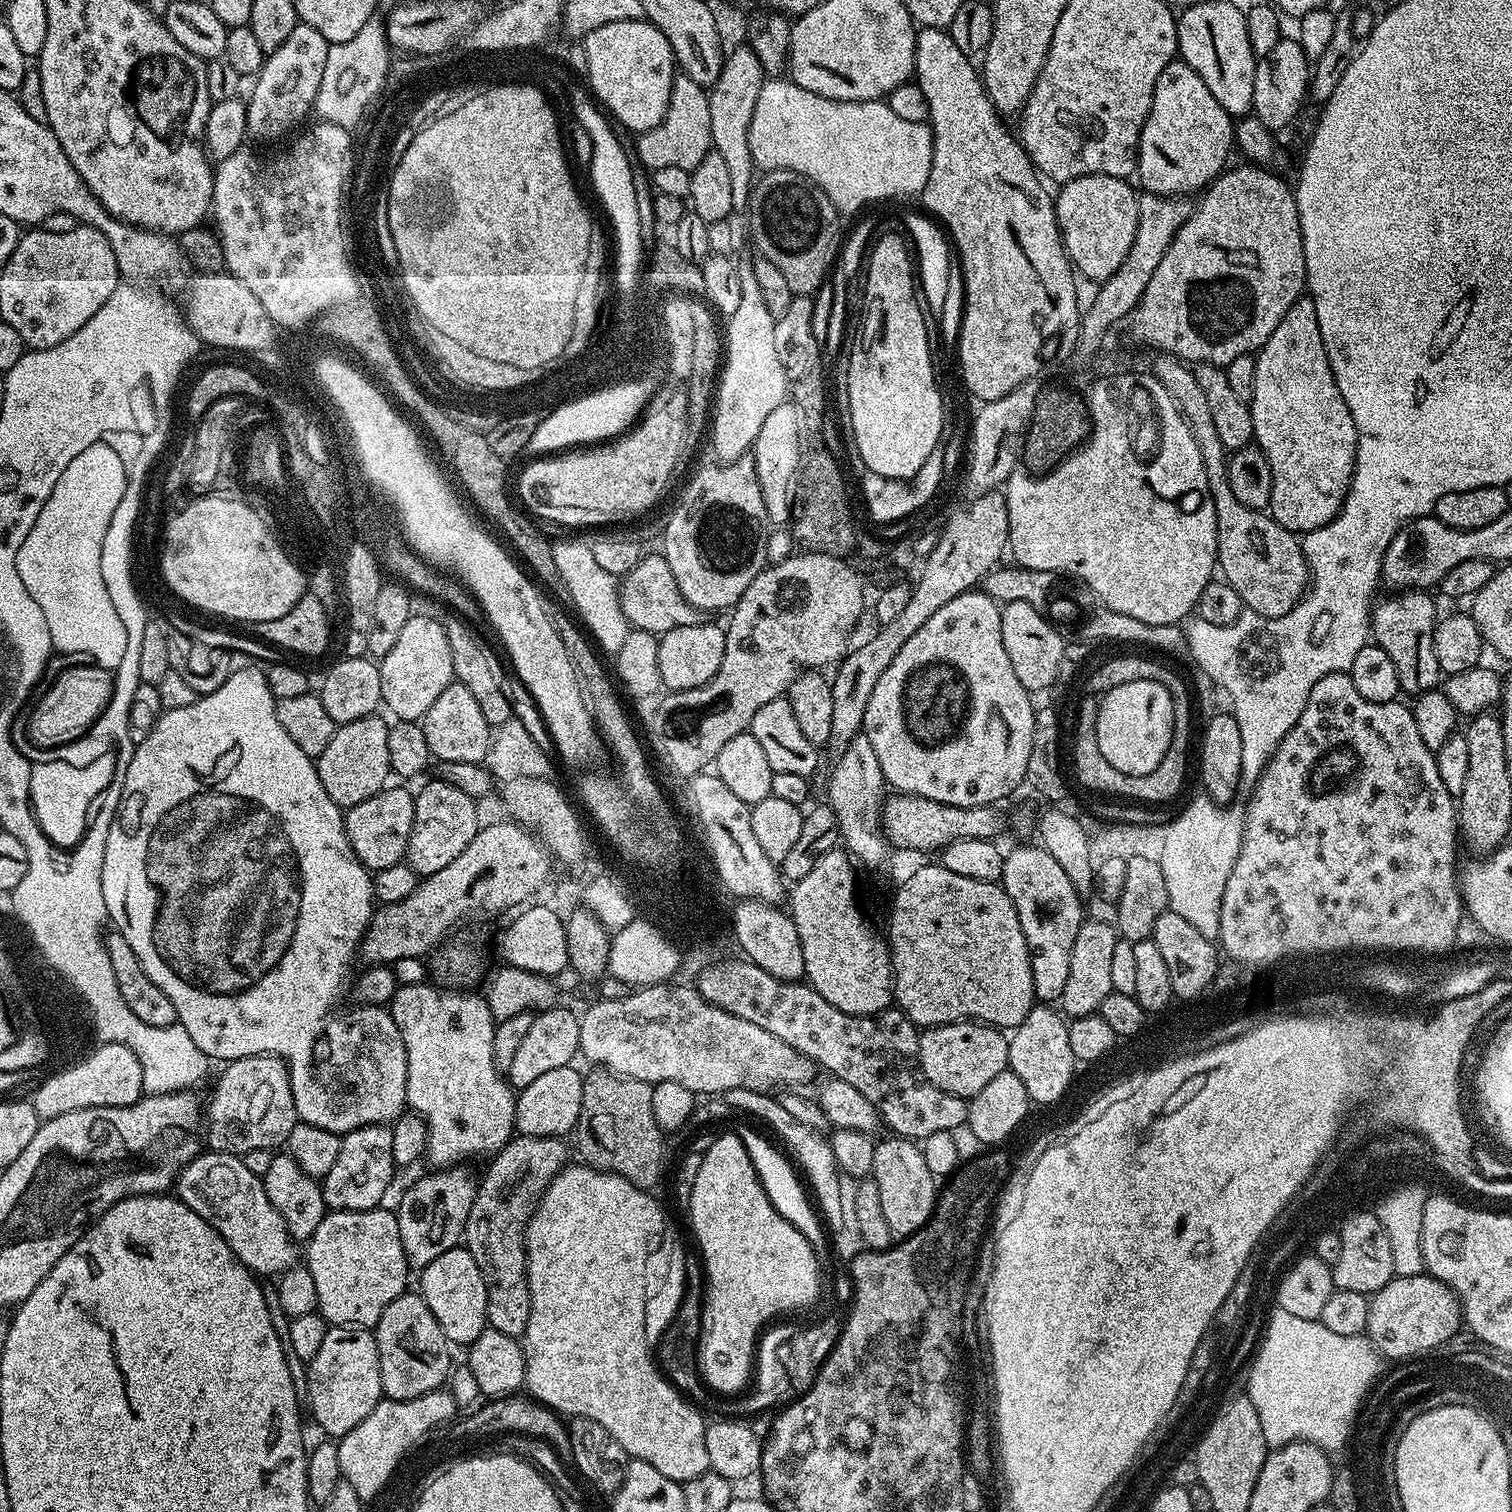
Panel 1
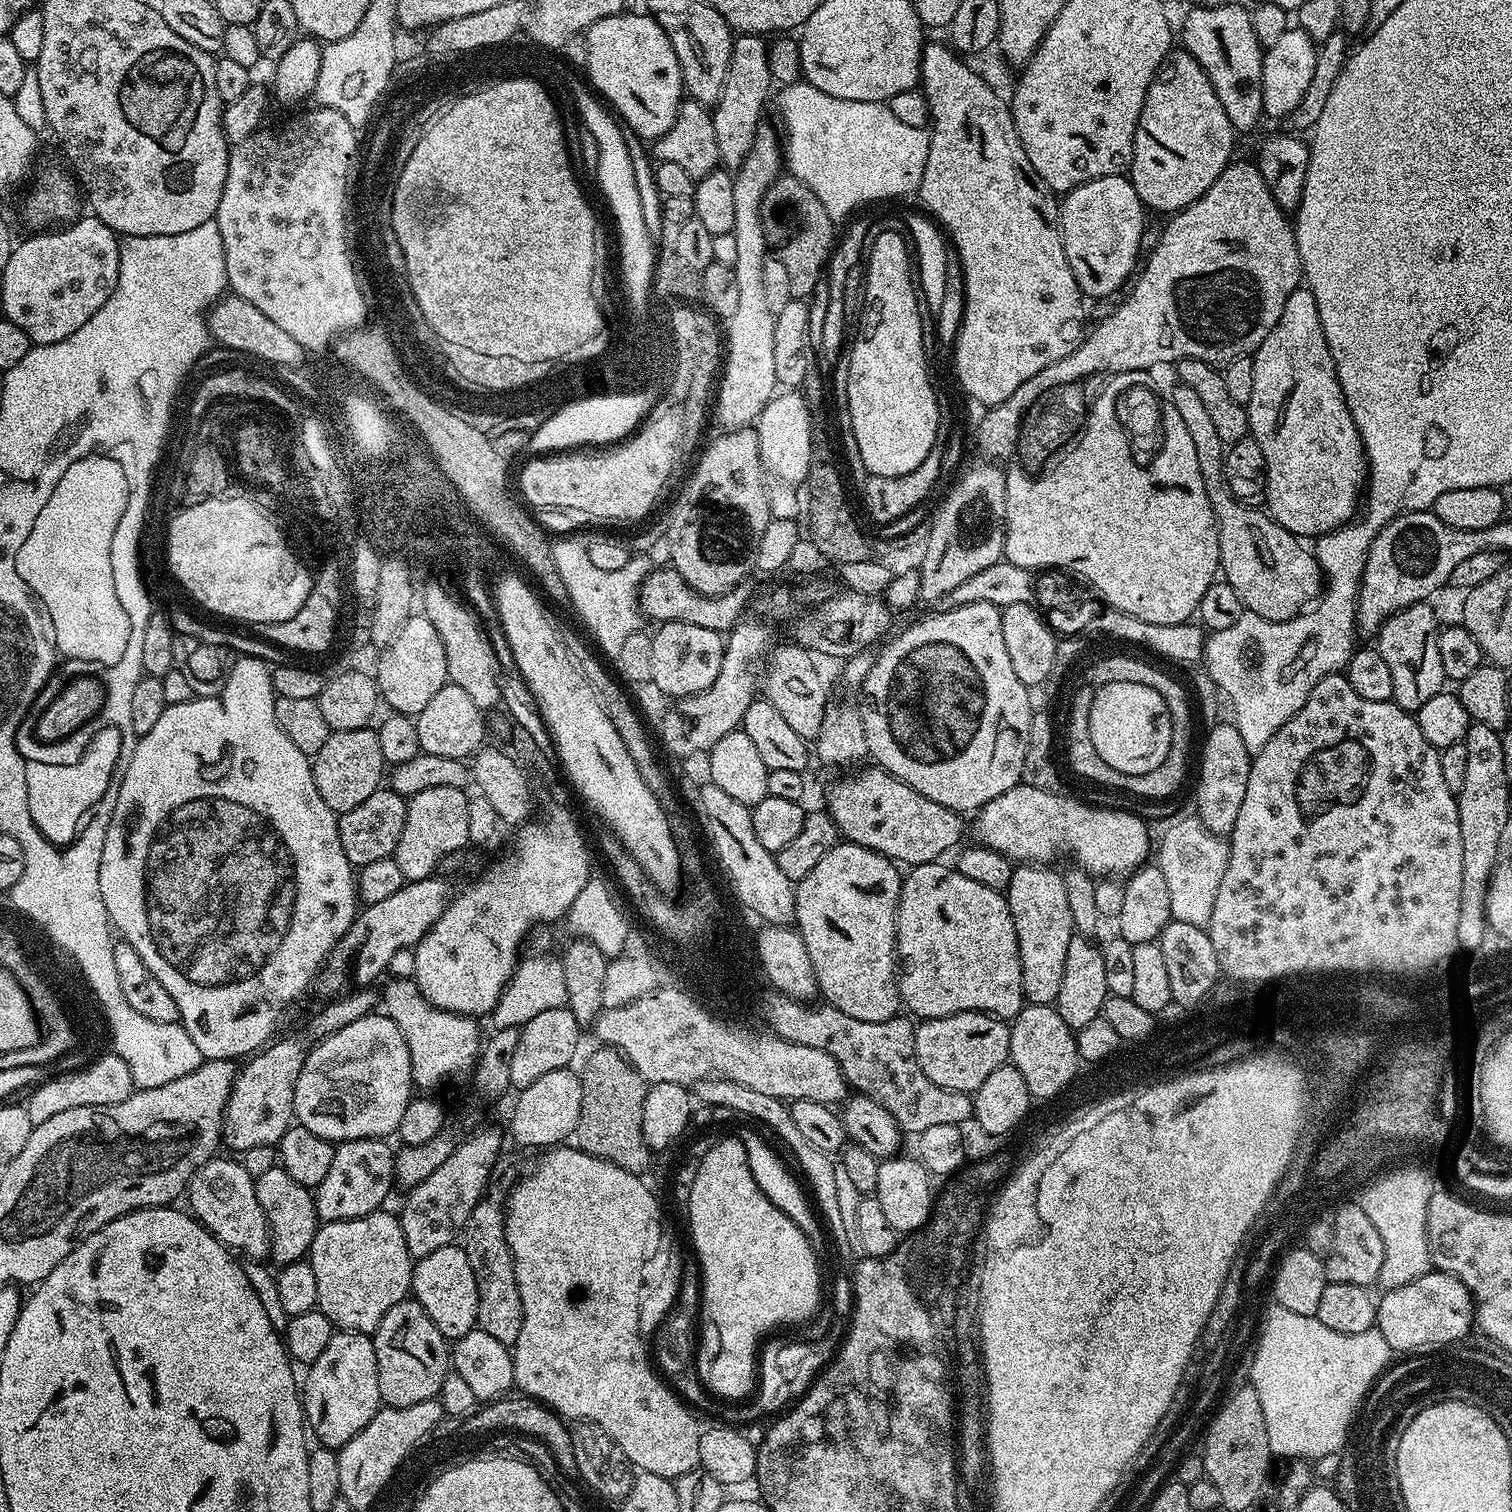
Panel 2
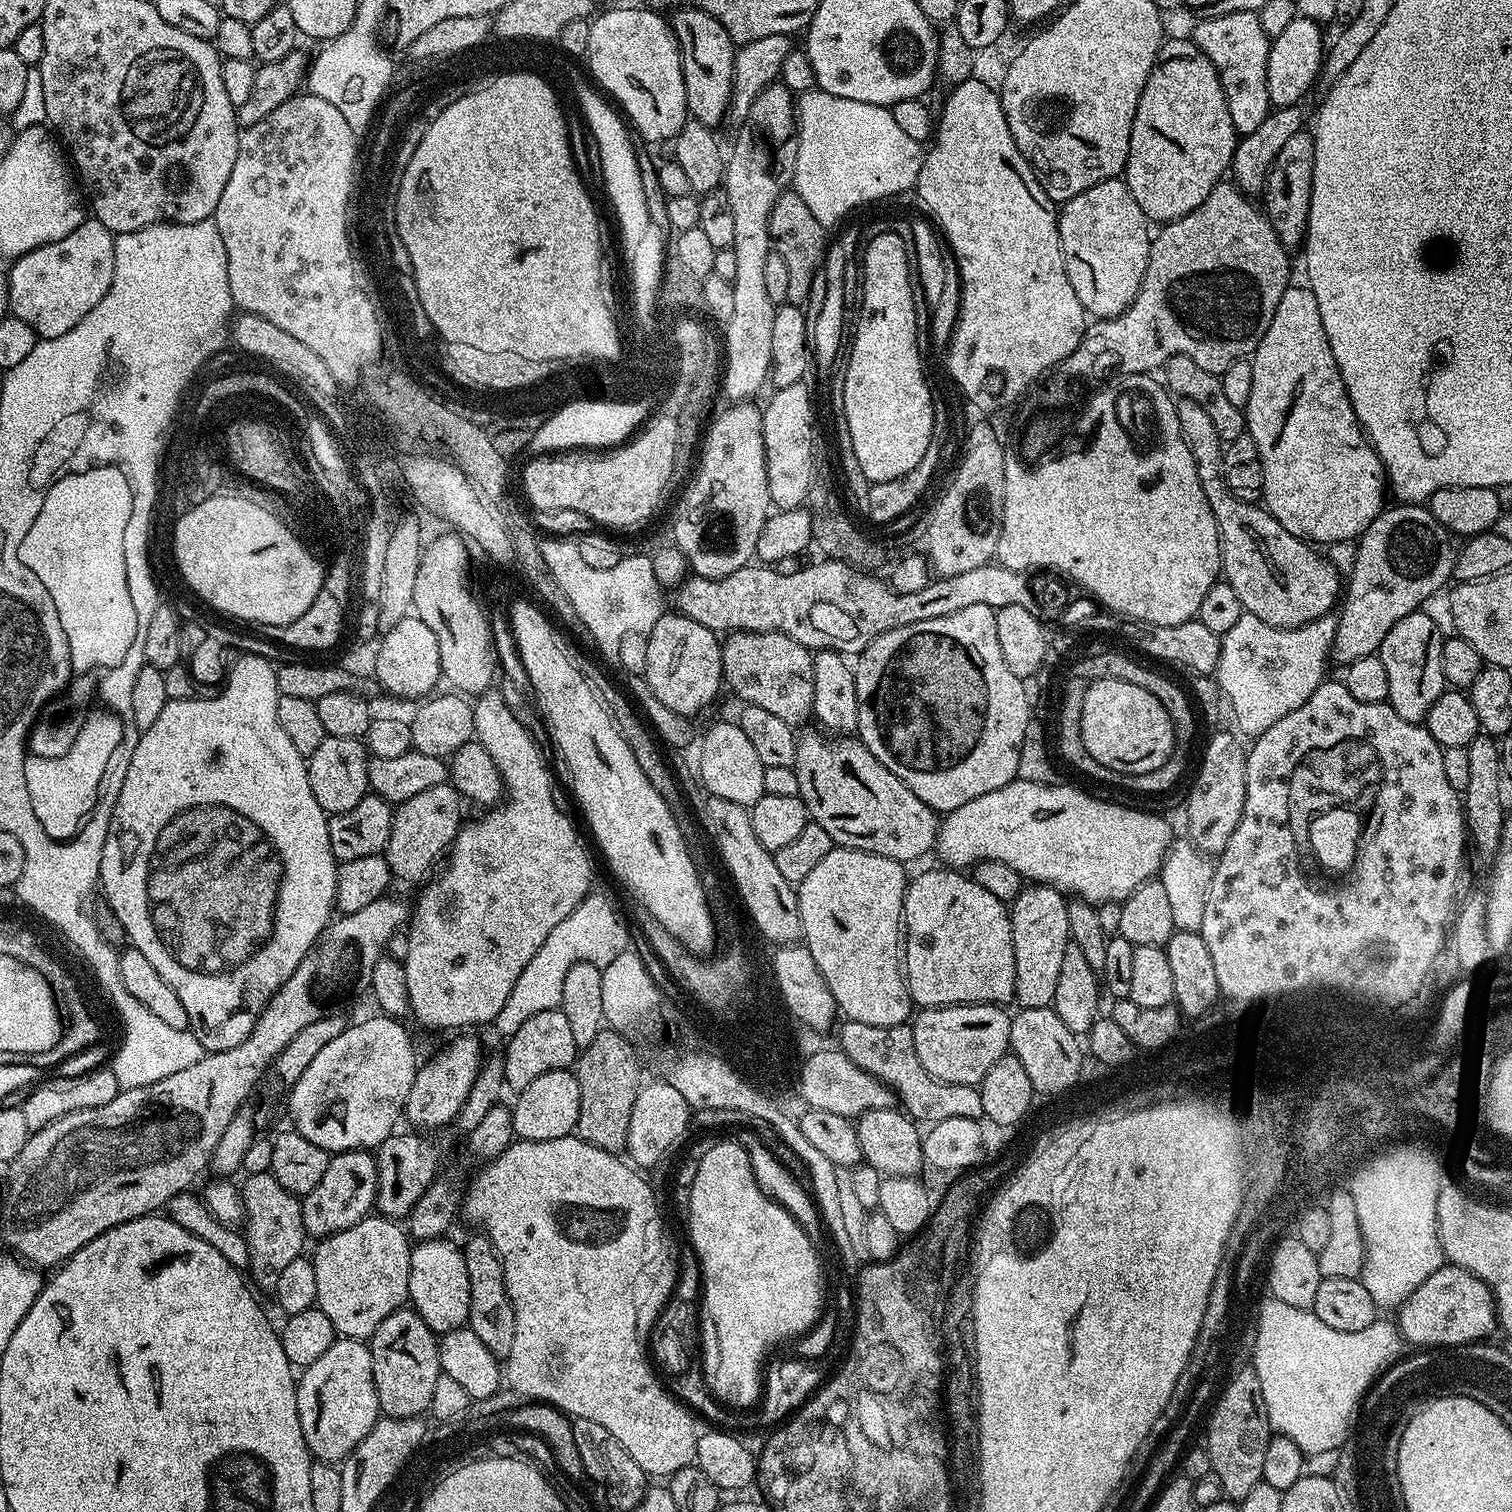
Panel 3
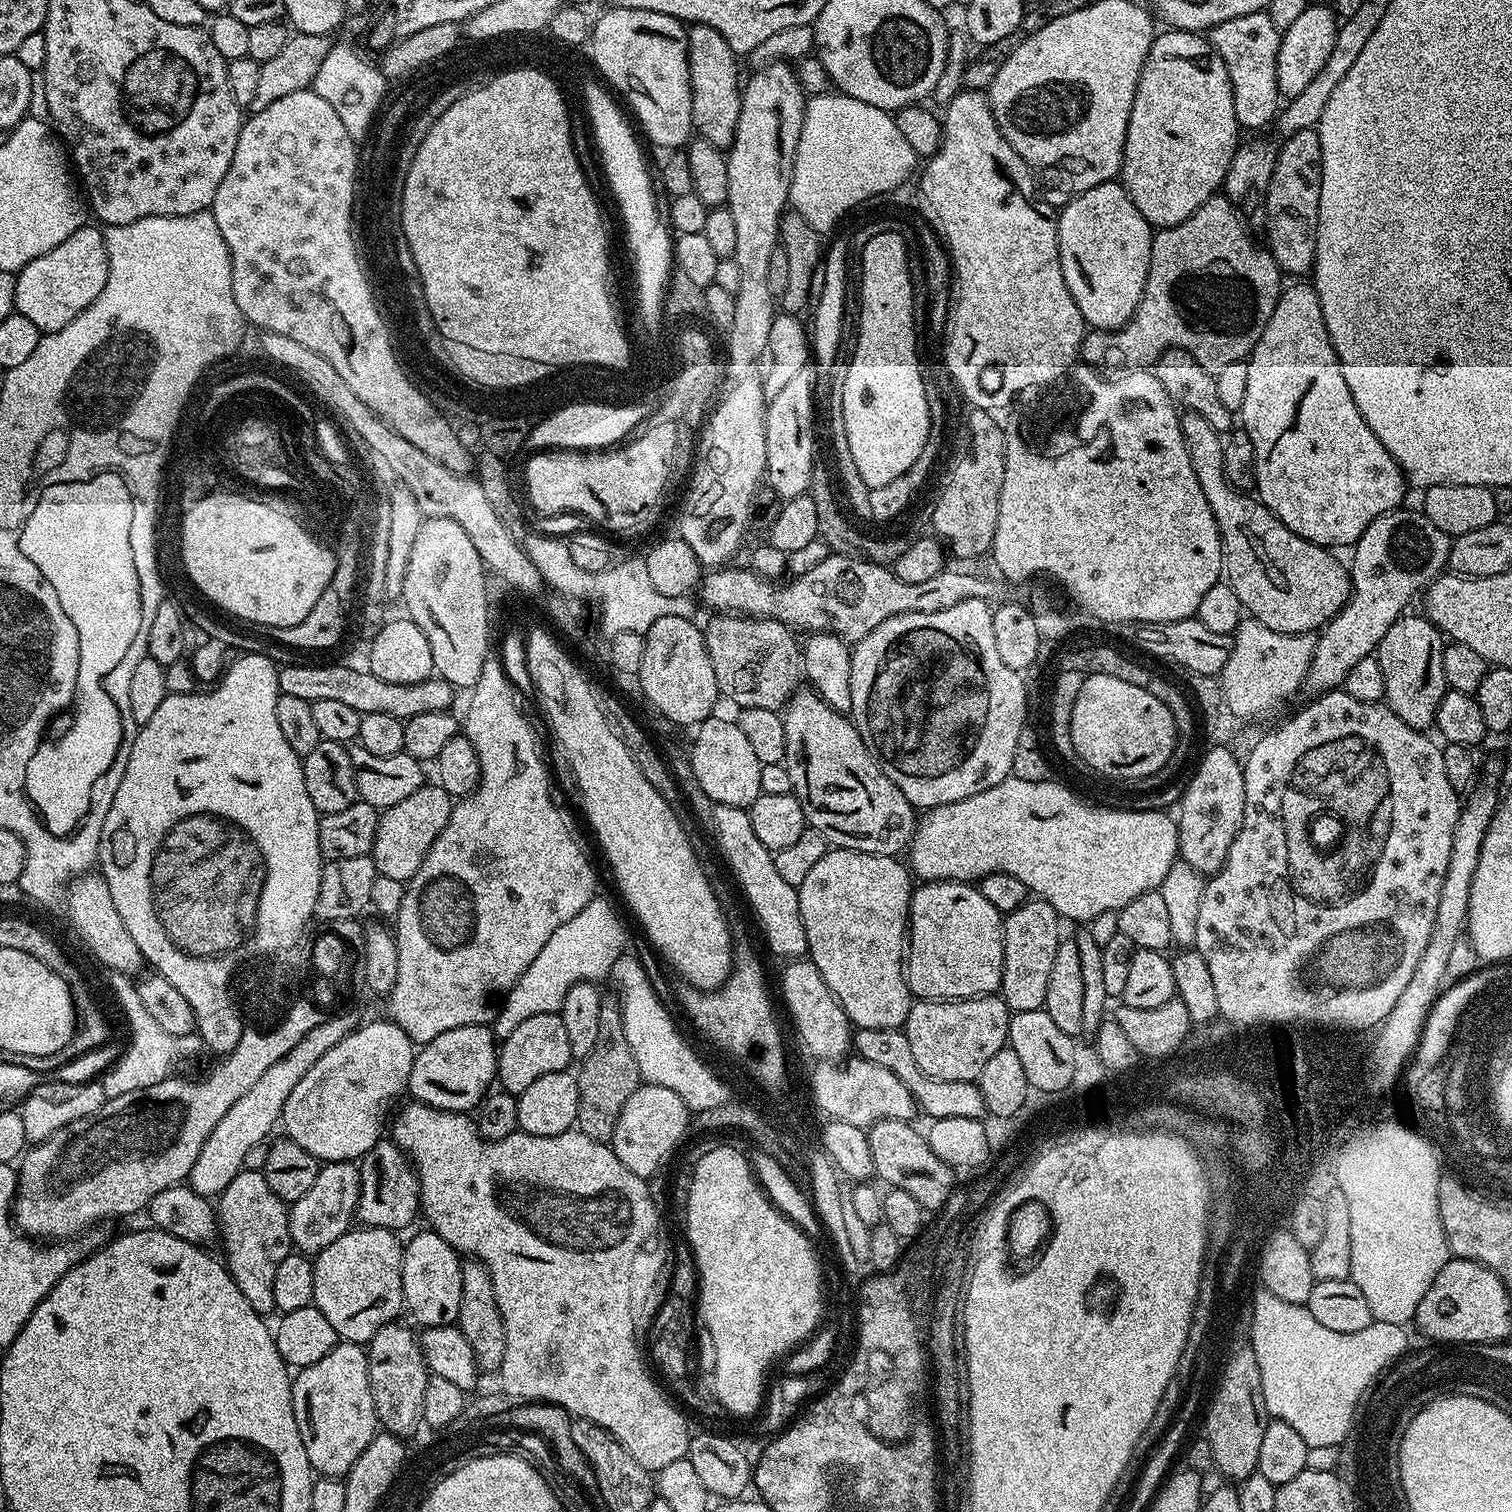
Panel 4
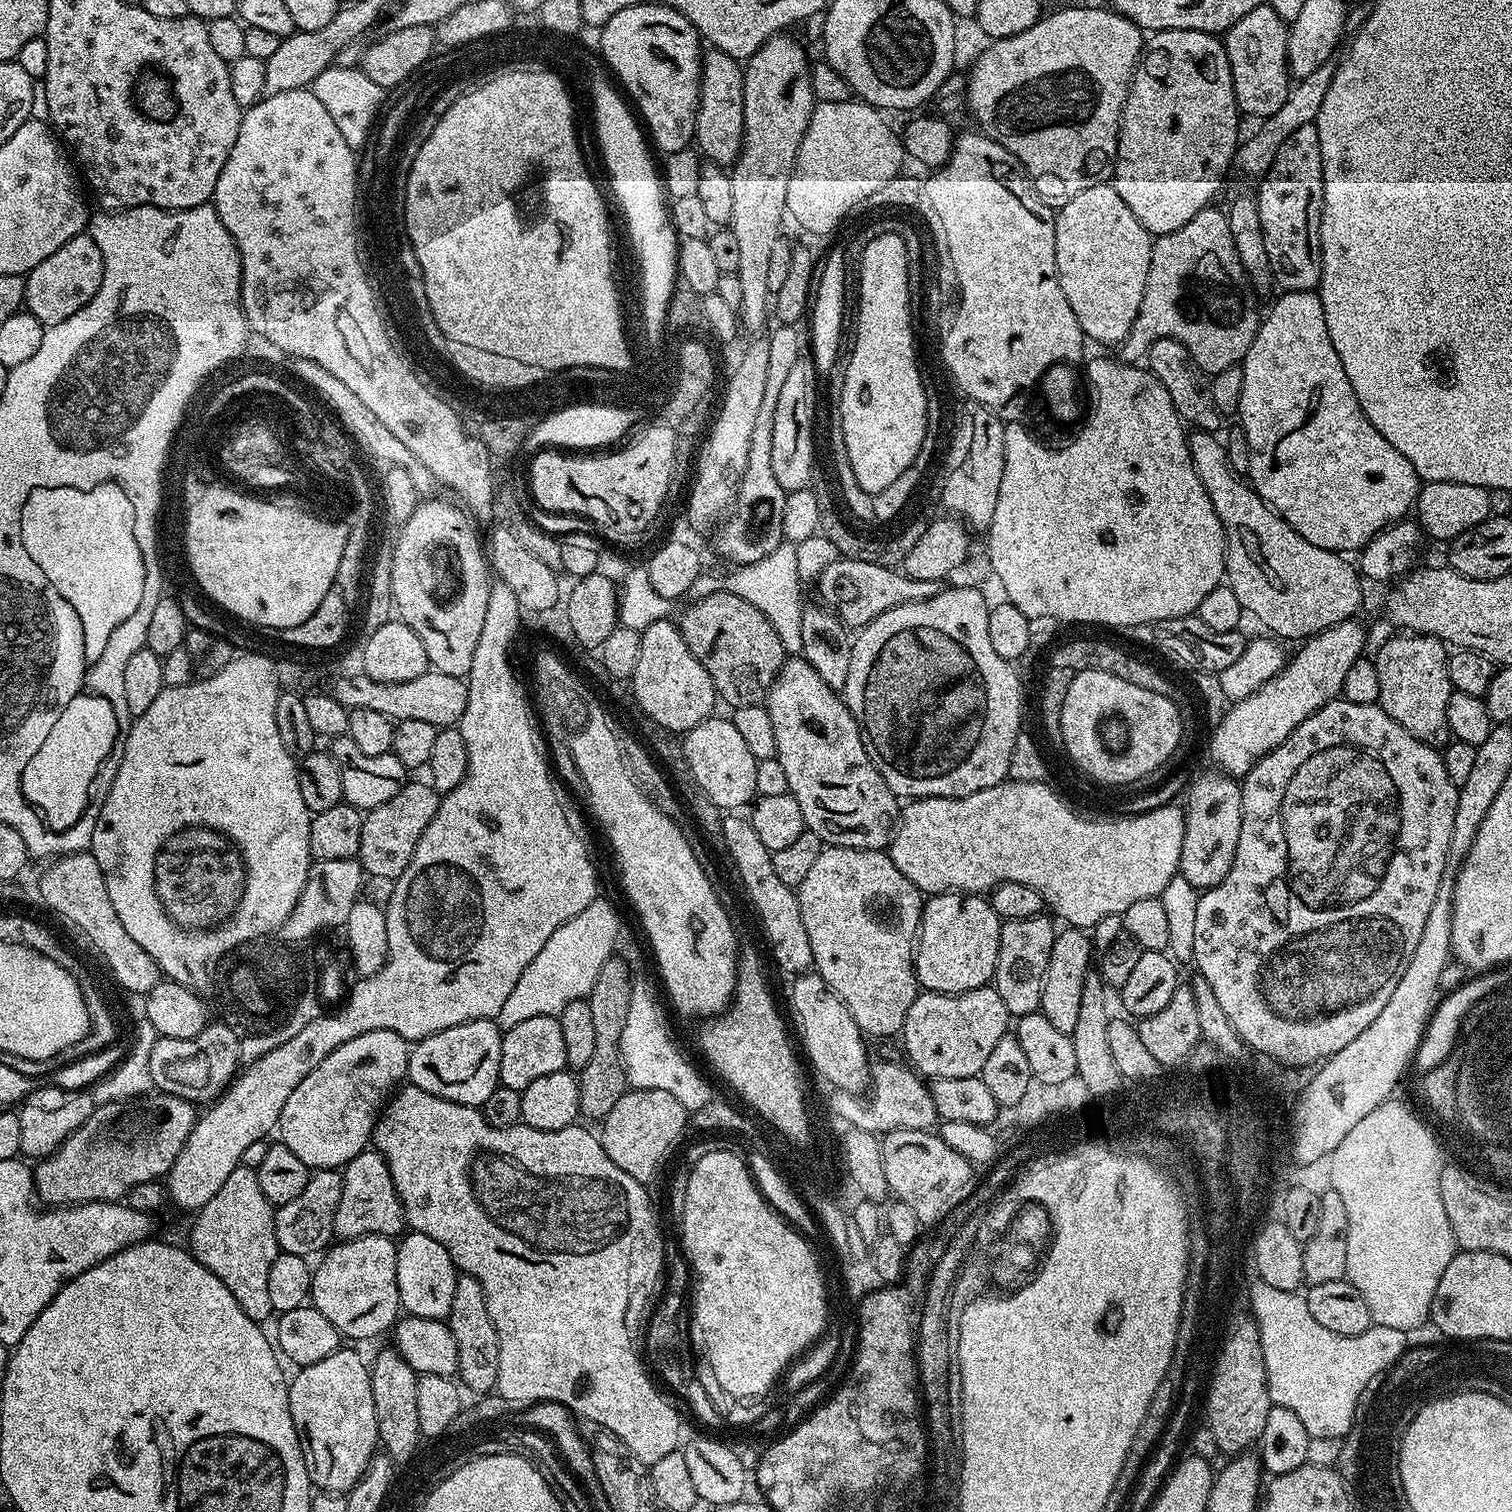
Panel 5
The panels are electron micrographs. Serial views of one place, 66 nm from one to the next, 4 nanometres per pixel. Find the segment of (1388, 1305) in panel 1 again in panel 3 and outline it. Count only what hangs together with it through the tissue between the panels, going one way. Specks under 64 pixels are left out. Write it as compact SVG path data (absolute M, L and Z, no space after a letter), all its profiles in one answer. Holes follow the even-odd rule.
M1449 1263L1434 1270L1434 1274L1430 1274L1430 1278L1426 1278L1426 1282L1422 1282L1422 1286L1418 1286L1418 1290L1410 1294L1410 1298L1406 1298L1406 1302L1398 1309L1398 1315L1400 1315L1398 1327L1401 1337L1407 1343L1409 1340L1412 1344L1421 1344L1419 1347L1424 1350L1448 1350L1453 1346L1474 1344L1491 1337L1488 1335L1498 1328L1496 1301L1493 1300L1488 1285L1483 1284L1474 1274Z

